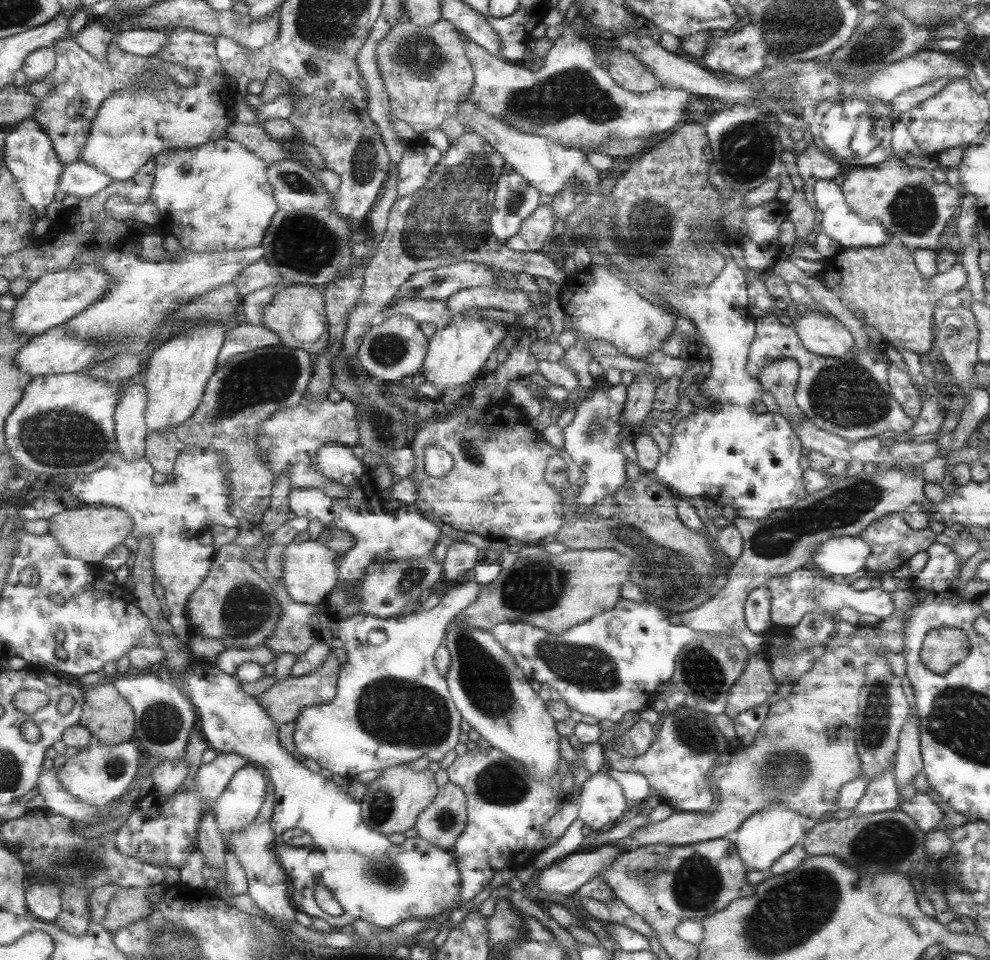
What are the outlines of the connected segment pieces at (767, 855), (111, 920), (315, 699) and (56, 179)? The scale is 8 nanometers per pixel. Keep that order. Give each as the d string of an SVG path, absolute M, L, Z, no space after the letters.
M776 804L760 810L756 814L748 816L736 833L731 836L732 844L736 846L736 852L744 862L748 871L768 871L771 864L785 854L795 844L800 844L805 833L809 832L817 820L811 820L799 816L785 805Z
M120 888L108 907L104 926L116 933L122 926L134 920L153 914L153 904L149 902L145 889Z
M330 653L327 660L313 672L300 677L290 676L285 680L274 683L264 693L256 697L279 726L292 723L304 708L331 702L336 697L342 665L341 660L335 654Z
M27 119L18 123L14 131L8 134L6 160L9 170L16 177L17 184L24 193L24 199L36 208L41 217L45 216L47 206L55 200L57 192L60 191L61 176L65 165L57 154L49 133L36 120Z

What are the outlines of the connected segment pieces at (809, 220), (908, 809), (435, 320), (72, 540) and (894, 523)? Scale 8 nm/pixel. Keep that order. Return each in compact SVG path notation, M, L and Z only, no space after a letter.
M804 187L794 190L786 202L789 222L793 223L796 239L804 238L816 229L818 213L809 200L809 192Z
M917 791L911 799L899 803L899 811L903 811L923 833L935 831L935 825L942 820L942 810L927 793Z
M412 298L397 301L394 305L384 310L384 314L381 314L380 319L387 319L400 314L400 316L407 316L419 324L422 322L436 324L438 330L441 330L454 320L455 316L450 312L448 300L433 301Z
M81 504L75 510L67 510L52 516L49 520L49 532L60 541L64 551L73 559L84 560L101 565L102 560L114 549L123 544L123 540L132 534L135 528L132 516L123 509L99 507Z
M893 513L876 520L866 526L859 534L870 548L869 556L865 561L863 570L867 572L880 572L891 574L899 569L903 564L917 552L923 552L935 542L935 535L928 527L924 529L912 528L904 520L901 513Z

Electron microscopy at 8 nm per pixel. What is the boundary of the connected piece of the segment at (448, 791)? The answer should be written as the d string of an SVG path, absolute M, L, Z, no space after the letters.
M453 781L440 788L433 804L416 822L418 837L437 848L454 851L468 827L468 793Z

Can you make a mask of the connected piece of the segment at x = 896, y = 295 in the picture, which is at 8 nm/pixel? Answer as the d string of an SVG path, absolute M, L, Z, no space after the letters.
M892 239L881 246L843 248L835 259L829 260L825 270L819 274L817 280L821 281L837 299L841 299L851 312L854 309L859 310L865 317L865 322L880 332L883 337L883 345L892 346L898 352L903 348L907 352L924 354L932 349L932 312L935 306L943 295L957 292L966 286L966 273L965 269L956 263L949 270L941 273L936 272L935 276L931 276L929 280L924 280L914 265L910 250Z

